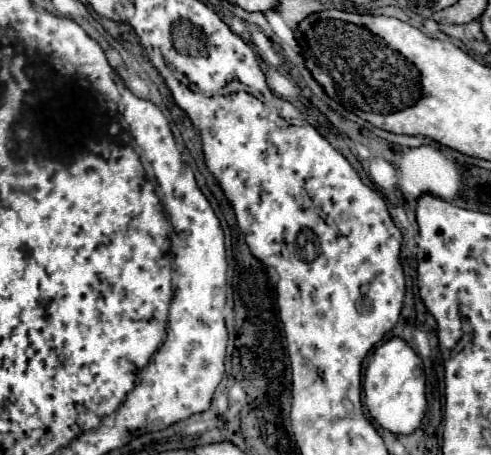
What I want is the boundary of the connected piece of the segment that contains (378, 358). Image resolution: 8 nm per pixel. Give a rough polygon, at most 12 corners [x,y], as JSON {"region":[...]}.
{"region":[[399,337],[375,347],[363,379],[371,417],[397,435],[425,415],[425,375]]}

